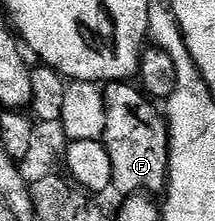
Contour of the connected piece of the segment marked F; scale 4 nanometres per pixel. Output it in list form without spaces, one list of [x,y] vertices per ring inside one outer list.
[[[128,81],[107,82],[103,86],[103,91],[106,105],[106,131],[102,140],[106,147],[106,155],[110,155],[112,189],[120,192],[120,195],[163,194],[168,184],[168,123],[165,114],[163,112],[160,114],[156,110],[157,102],[147,96],[143,89]]]

